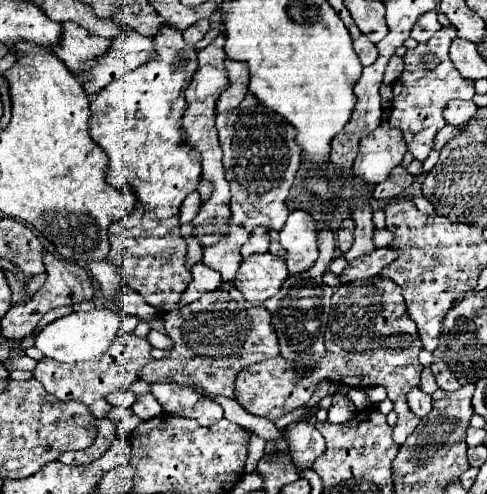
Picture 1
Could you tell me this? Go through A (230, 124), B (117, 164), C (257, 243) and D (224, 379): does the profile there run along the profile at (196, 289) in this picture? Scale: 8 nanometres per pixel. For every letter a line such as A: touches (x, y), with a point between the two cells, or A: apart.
A: touches (213, 269)
B: touches (187, 286)
C: apart
D: touches (201, 296)

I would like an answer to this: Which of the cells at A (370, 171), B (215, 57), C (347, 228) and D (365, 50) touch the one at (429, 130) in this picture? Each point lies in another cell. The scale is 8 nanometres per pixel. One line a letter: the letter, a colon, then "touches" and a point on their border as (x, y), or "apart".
A: touches (400, 132)
B: apart
C: apart
D: apart

